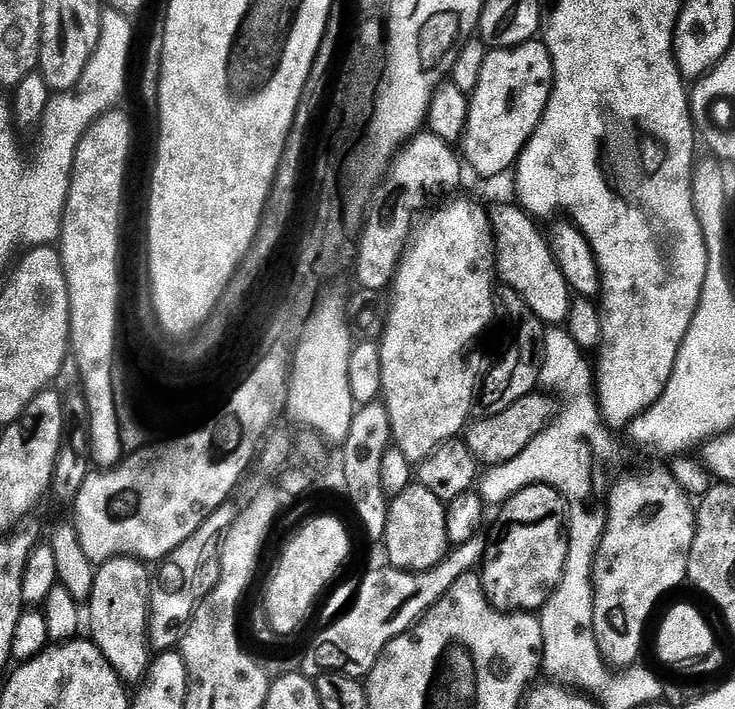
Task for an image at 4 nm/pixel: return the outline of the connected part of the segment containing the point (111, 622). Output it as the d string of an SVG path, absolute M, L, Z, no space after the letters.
M115 558L99 565L96 592L104 597L91 605L92 616L96 619L92 624L96 631L94 643L100 647L106 659L112 661L124 682L138 679L143 672L145 675L154 660L148 627L154 584L153 581L148 581L148 572L144 568L148 569L143 563L131 558Z

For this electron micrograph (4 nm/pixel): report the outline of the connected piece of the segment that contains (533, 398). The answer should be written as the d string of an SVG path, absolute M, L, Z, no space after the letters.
M535 390L519 398L518 402L514 402L501 413L485 415L485 420L478 421L476 425L473 423L467 429L468 449L484 466L505 464L518 458L518 454L522 454L522 450L526 450L526 446L530 446L530 442L534 442L534 438L538 438L538 434L546 431L556 420L558 409L556 410L556 404L551 399L555 400L547 391Z

